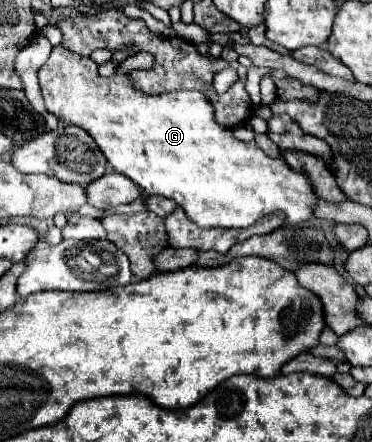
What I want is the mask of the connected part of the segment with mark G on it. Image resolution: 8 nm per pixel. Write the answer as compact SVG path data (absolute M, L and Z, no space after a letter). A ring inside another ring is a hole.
M54 46L50 58L40 68L40 88L44 94L46 108L58 116L62 124L74 124L84 128L104 152L108 164L128 176L146 194L156 194L174 200L186 216L206 228L248 228L264 214L284 212L286 228L308 228L316 222L314 208L320 202L310 178L288 166L282 158L270 158L262 148L252 142L242 142L232 132L214 120L214 108L208 98L200 92L164 92L158 96L144 94L132 88L128 74L114 74L110 78L98 76L98 66L90 56L82 56Z

